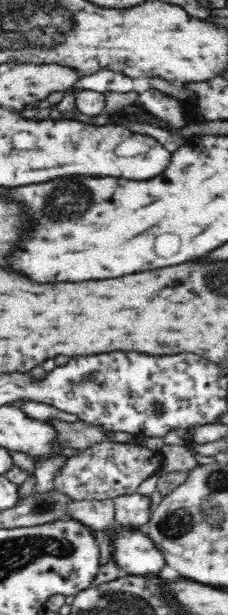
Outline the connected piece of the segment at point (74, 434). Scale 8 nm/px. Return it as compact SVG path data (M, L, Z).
M52 420L50 423L58 432L57 442L65 448L75 447L75 449L86 450L95 444L108 441L107 434L110 431L83 420L75 423Z

